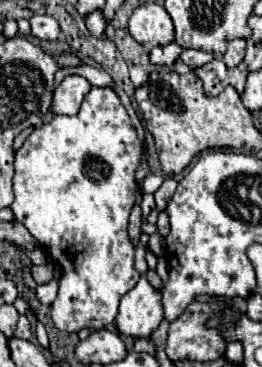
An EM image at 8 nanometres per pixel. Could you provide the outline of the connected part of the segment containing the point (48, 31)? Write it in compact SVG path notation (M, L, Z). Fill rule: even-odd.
M32 16L30 28L30 34L38 40L56 40L60 34L60 26L56 26L56 20L48 16Z

